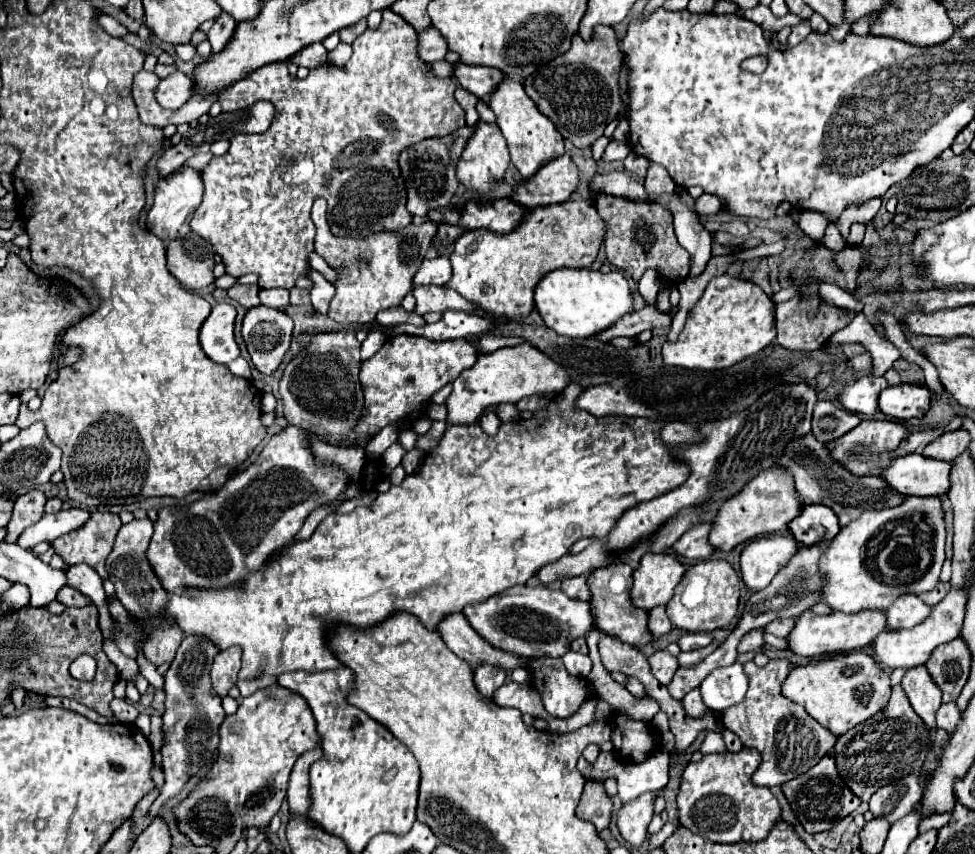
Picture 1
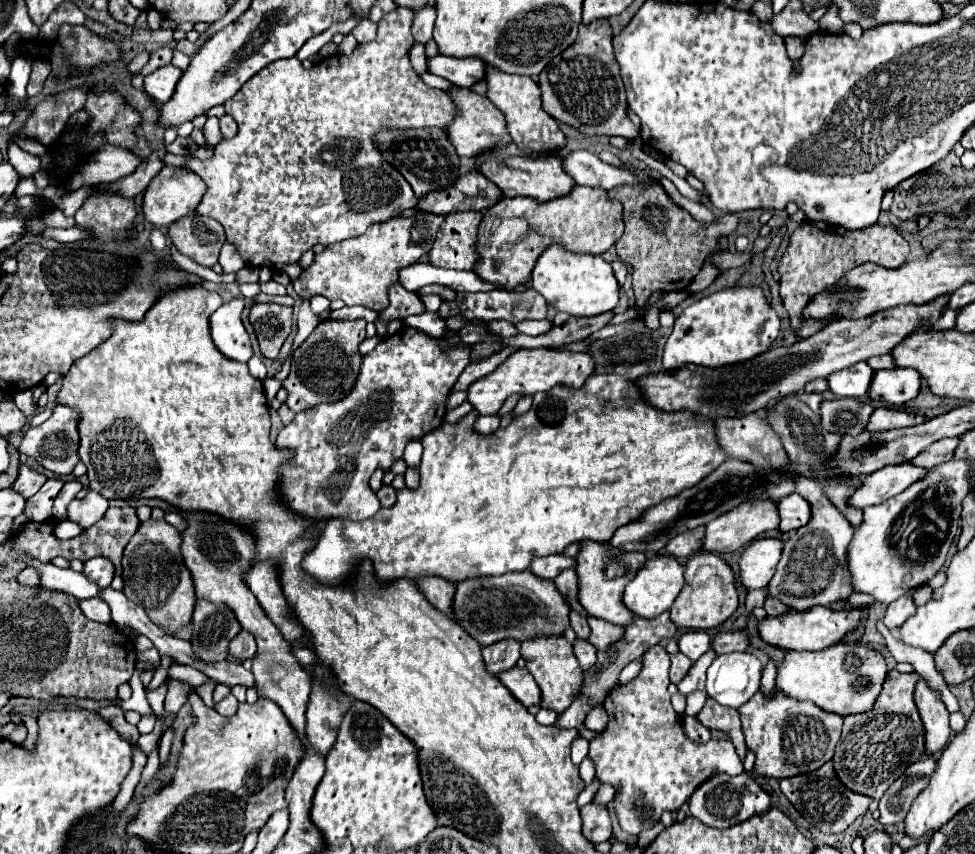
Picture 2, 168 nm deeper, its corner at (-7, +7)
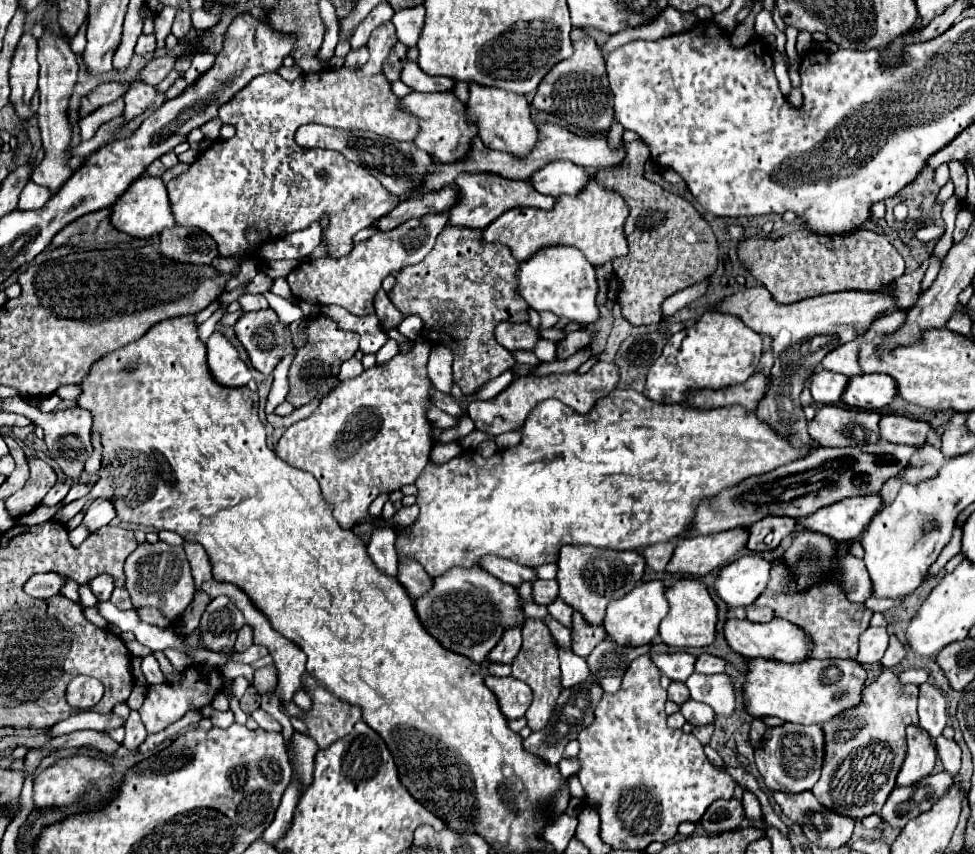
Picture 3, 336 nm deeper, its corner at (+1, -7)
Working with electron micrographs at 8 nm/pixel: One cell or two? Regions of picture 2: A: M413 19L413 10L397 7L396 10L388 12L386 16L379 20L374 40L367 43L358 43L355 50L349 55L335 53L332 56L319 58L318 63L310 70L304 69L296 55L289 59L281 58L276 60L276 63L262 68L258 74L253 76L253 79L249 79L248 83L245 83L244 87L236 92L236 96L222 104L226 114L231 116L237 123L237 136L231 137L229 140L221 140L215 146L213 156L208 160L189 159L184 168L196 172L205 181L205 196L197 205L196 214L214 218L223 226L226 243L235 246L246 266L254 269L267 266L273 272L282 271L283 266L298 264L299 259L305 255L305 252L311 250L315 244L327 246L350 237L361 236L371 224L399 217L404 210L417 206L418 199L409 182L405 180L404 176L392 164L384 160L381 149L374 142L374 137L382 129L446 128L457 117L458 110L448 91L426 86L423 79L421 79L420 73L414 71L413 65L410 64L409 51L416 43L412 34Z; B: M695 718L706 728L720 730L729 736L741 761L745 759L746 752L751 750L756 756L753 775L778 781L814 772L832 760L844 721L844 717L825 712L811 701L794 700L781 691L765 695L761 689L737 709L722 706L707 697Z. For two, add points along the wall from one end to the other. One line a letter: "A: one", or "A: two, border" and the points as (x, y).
A: one
B: two, border (737, 709), (740, 728), (748, 749)

